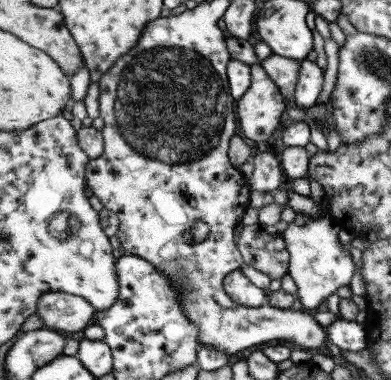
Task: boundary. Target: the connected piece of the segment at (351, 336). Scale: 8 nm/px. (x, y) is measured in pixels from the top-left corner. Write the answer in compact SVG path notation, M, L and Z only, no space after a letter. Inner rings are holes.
M337 318L327 327L331 343L345 351L361 351L369 345L370 333L364 323Z

